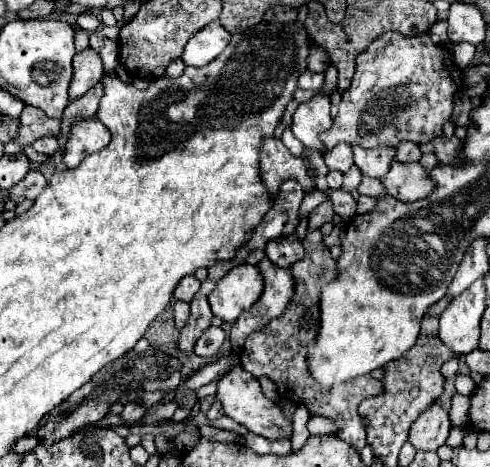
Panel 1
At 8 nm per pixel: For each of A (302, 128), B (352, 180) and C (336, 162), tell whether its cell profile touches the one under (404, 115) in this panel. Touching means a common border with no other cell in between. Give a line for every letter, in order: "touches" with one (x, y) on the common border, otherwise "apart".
A: touches (330, 127)
B: apart
C: touches (338, 143)

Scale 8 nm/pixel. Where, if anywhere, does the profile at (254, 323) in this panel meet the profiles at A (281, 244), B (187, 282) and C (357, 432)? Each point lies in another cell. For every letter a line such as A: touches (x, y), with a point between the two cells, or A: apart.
A: touches (276, 264)
B: apart
C: touches (275, 316)

